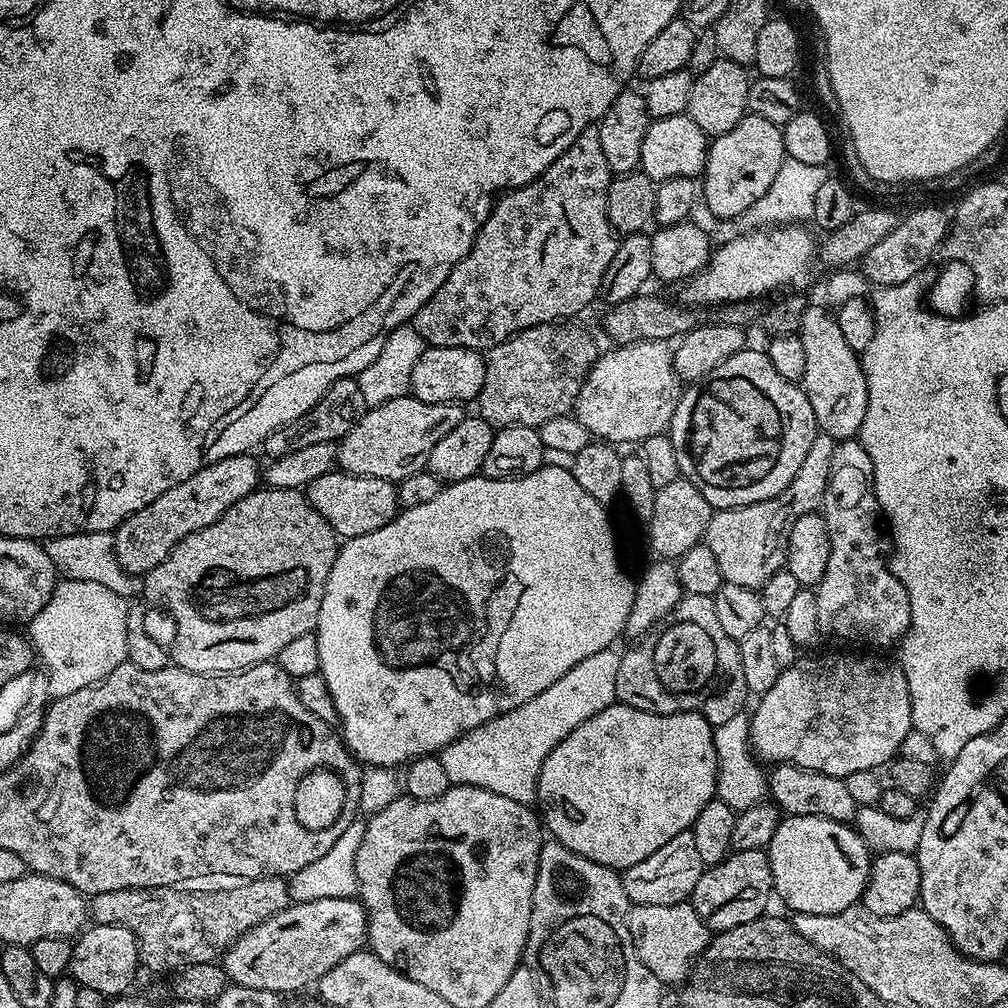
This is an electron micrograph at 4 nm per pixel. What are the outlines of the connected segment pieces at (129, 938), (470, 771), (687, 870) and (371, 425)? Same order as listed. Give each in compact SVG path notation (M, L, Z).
M93 923L85 927L72 944L70 976L79 987L98 990L98 994L106 998L125 995L136 980L136 971L141 971L141 968L134 934L121 924Z
M611 647L598 650L598 654L590 654L590 658L582 658L574 670L566 670L554 686L546 686L546 690L542 690L542 694L534 694L530 702L522 702L522 706L470 730L441 748L438 755L446 769L449 785L478 786L494 790L494 794L514 798L514 802L535 805L542 762L546 762L550 750L554 750L566 734L578 730L586 718L617 703L621 653L616 651Z
M691 830L678 834L678 838L670 838L662 850L654 850L650 858L642 858L642 862L634 862L634 866L623 869L624 892L632 904L646 906L670 906L685 903L691 897L694 886L698 886L698 878L706 865L698 855L698 845L694 843Z
M411 394L368 408L364 417L336 444L339 471L398 482L428 467L430 450L465 418L460 404L431 404Z

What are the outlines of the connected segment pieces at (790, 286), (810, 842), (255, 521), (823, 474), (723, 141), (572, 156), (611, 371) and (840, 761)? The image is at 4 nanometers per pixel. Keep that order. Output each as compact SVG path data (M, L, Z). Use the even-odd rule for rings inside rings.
M772 226L767 230L752 230L749 236L736 236L721 248L719 245L709 256L708 265L683 285L683 303L723 306L732 301L752 302L755 296L764 296L767 292L807 289L813 279L812 264L817 263L818 240L804 228L807 227Z
M784 816L780 821L778 830L774 830L774 838L770 838L767 846L768 861L770 862L770 870L772 871L772 887L777 897L784 899L784 904L796 914L838 914L847 908L857 907L858 901L863 897L866 890L866 882L868 875L872 869L873 857L870 855L870 849L867 842L860 837L860 833L856 831L851 823L839 824L830 818L818 818L817 816Z
M261 486L256 491L246 494L218 522L210 522L202 530L182 538L154 570L150 570L148 575L142 580L142 596L145 596L152 604L157 604L160 608L168 611L168 616L172 619L172 624L176 627L176 637L170 643L170 660L175 667L185 668L191 672L207 672L209 674L219 674L222 672L241 672L244 668L249 668L255 664L267 664L275 661L280 655L282 646L288 645L293 638L299 638L301 634L312 632L318 622L318 614L322 606L322 594L326 590L326 578L330 578L330 570L334 566L334 558L338 551L338 537L336 531L310 506L307 495L298 488L269 488Z
M817 434L798 474L794 474L794 482L790 482L782 494L750 506L713 511L703 543L710 546L727 583L759 589L777 570L785 567L790 526L802 514L815 512L824 503L826 482L830 478L830 458L836 444L833 436Z
M745 114L734 130L726 130L708 145L708 161L702 173L702 204L704 200L720 220L743 217L770 190L785 158L783 127L761 116Z
M589 126L574 138L574 142L553 162L538 178L534 178L526 186L511 189L499 197L492 205L492 213L486 218L486 222L481 226L480 232L476 235L476 240L472 243L472 248L461 260L450 270L446 282L438 286L438 290L427 300L416 312L414 326L424 335L425 341L433 348L449 348L458 346L459 348L475 348L477 350L487 350L496 344L501 344L503 340L508 340L515 332L521 332L527 328L533 328L539 324L550 324L563 321L565 318L576 318L580 311L591 302L597 299L600 283L606 274L606 266L610 266L610 258L614 258L616 245L618 243L617 233L612 227L608 211L606 210L606 198L608 197L608 187L611 186L614 173L606 162L606 154L602 150L602 138L599 127Z
M635 340L632 344L612 346L608 353L597 355L594 366L578 390L574 415L586 426L589 437L613 446L639 445L646 438L661 435L672 423L676 403L680 400L682 381L674 370L673 349L662 340Z
M880 654L872 655L876 656L828 656L824 661L801 659L798 666L783 669L778 682L755 701L756 713L750 716L753 753L761 761L769 760L772 766L794 763L841 778L858 770L876 770L887 765L899 753L907 732L913 729L910 686L906 686L906 674L899 662L883 660Z

